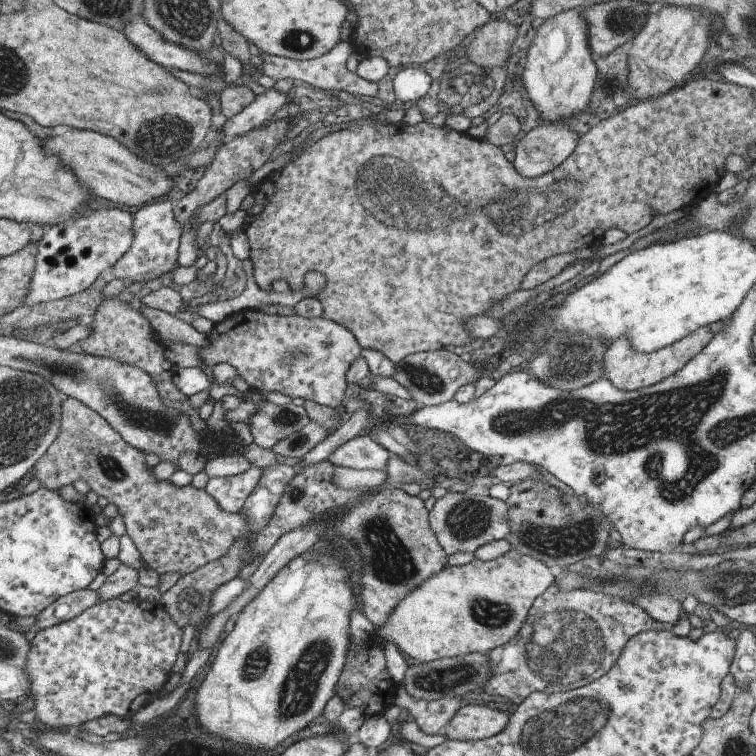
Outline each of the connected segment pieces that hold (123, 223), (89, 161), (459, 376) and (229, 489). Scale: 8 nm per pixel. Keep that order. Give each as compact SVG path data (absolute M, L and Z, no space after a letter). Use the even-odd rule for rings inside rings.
M98 208L78 215L56 226L43 227L43 235L37 244L32 282L21 306L34 306L38 302L48 302L76 295L86 291L106 268L112 267L129 249L133 242L133 216L124 210Z
M68 130L65 134L42 140L46 154L58 154L62 167L69 167L82 187L93 196L108 199L124 206L140 206L168 193L174 180L165 171L143 162L118 140L95 131Z
M443 347L439 350L413 353L402 358L402 361L394 368L392 379L408 390L411 400L416 402L418 406L424 407L440 405L453 400L456 392L463 385L475 383L482 374L482 371L473 368L468 360L463 361L454 352Z
M252 468L244 474L209 480L205 492L214 498L214 501L226 513L235 514L242 510L246 498L256 489L265 468Z

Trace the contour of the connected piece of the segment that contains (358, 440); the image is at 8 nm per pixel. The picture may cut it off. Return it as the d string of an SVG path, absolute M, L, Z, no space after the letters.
M359 435L341 445L330 457L329 462L355 470L384 470L391 452L384 449L374 436Z

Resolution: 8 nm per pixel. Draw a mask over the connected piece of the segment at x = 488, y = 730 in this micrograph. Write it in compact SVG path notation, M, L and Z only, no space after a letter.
M484 704L462 706L446 724L446 740L473 741L490 738L506 728L510 720L508 712L490 708Z

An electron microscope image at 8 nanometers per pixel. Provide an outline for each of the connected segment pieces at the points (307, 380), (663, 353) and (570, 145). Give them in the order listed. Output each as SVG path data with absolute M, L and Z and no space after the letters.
M246 310L215 324L208 336L208 346L199 348L208 367L228 363L252 390L266 390L279 400L299 397L328 409L336 409L350 394L346 374L362 354L349 328L324 316L308 319Z
M710 326L698 328L686 338L650 353L638 353L626 337L617 339L610 343L604 352L603 362L600 365L605 370L605 379L609 379L619 390L634 391L645 387L650 387L660 383L678 370L681 370L696 354L699 354L708 342L713 338Z
M543 121L528 132L516 146L516 171L524 177L538 177L560 167L579 142L576 130L569 122Z

